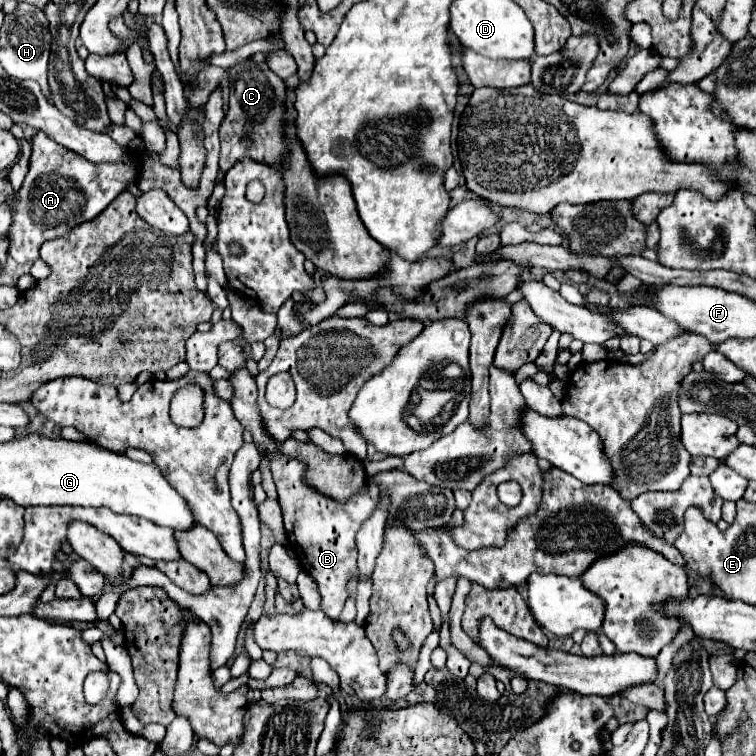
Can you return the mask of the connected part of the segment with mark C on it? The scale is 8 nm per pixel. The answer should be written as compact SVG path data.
M245 59L229 69L229 87L231 87L231 97L229 97L229 111L221 123L219 129L219 139L221 139L221 153L219 153L219 169L225 173L235 165L235 161L241 161L243 157L267 163L267 165L277 165L281 169L281 157L287 151L285 141L283 141L283 109L285 109L285 83L279 79L265 63L255 63L253 59Z

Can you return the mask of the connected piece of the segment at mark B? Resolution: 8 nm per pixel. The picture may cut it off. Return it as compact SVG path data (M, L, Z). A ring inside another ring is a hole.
M239 369L229 379L235 387L235 397L231 401L231 407L235 411L237 421L253 435L255 447L259 447L261 455L267 455L269 469L273 475L273 481L277 485L279 493L279 505L283 513L283 525L287 531L287 537L291 537L291 543L295 547L297 559L305 573L309 573L315 583L317 591L321 595L321 609L329 619L337 619L341 609L345 607L345 601L349 599L347 583L351 577L359 579L357 569L357 547L355 547L355 533L359 531L361 523L371 515L371 509L375 509L375 501L379 499L379 487L373 479L367 481L367 487L353 493L345 503L339 503L317 489L313 489L305 481L307 465L283 455L279 451L279 443L271 439L265 431L263 417L259 413L257 405L257 385L255 379L247 373L247 369Z

